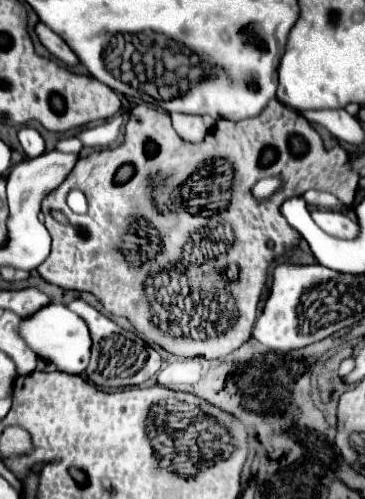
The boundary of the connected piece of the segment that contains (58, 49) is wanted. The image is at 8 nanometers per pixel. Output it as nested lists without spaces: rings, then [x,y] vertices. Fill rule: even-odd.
[[[39,23],[39,25],[35,27],[35,31],[37,31],[41,43],[43,43],[59,61],[63,61],[63,63],[69,65],[69,67],[79,65],[79,57],[71,51],[71,47],[69,47],[55,31],[51,31],[51,29],[49,29],[47,25],[43,25],[43,23]]]

